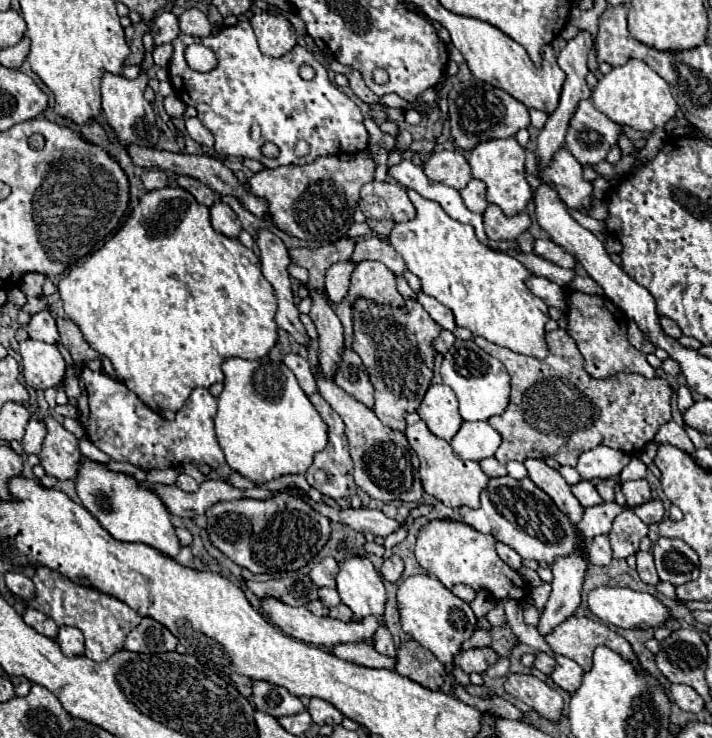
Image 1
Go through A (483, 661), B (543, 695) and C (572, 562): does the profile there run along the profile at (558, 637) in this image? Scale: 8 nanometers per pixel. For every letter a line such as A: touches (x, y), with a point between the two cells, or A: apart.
A: apart
B: apart
C: touches (558, 624)

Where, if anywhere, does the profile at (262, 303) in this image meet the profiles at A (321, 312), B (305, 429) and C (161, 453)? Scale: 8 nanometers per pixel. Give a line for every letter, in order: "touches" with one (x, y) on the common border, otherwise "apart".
A: apart
B: touches (241, 358)
C: touches (138, 396)

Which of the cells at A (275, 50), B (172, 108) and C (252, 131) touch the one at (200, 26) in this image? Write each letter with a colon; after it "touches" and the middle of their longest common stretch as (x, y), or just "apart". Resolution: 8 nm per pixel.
A: apart
B: apart
C: touches (197, 36)

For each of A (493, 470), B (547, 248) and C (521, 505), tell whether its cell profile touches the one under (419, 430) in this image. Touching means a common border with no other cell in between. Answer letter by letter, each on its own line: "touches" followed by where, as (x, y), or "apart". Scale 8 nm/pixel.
A: touches (483, 470)
B: apart
C: touches (479, 499)

